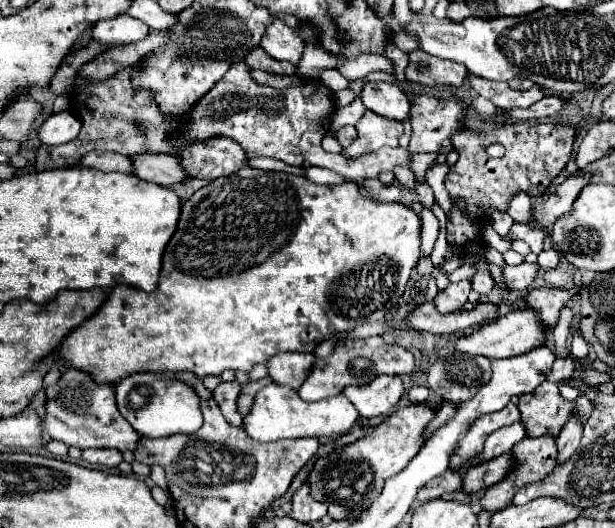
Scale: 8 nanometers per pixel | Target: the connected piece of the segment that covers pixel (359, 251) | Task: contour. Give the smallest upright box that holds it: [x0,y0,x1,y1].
[44,167,422,383]

